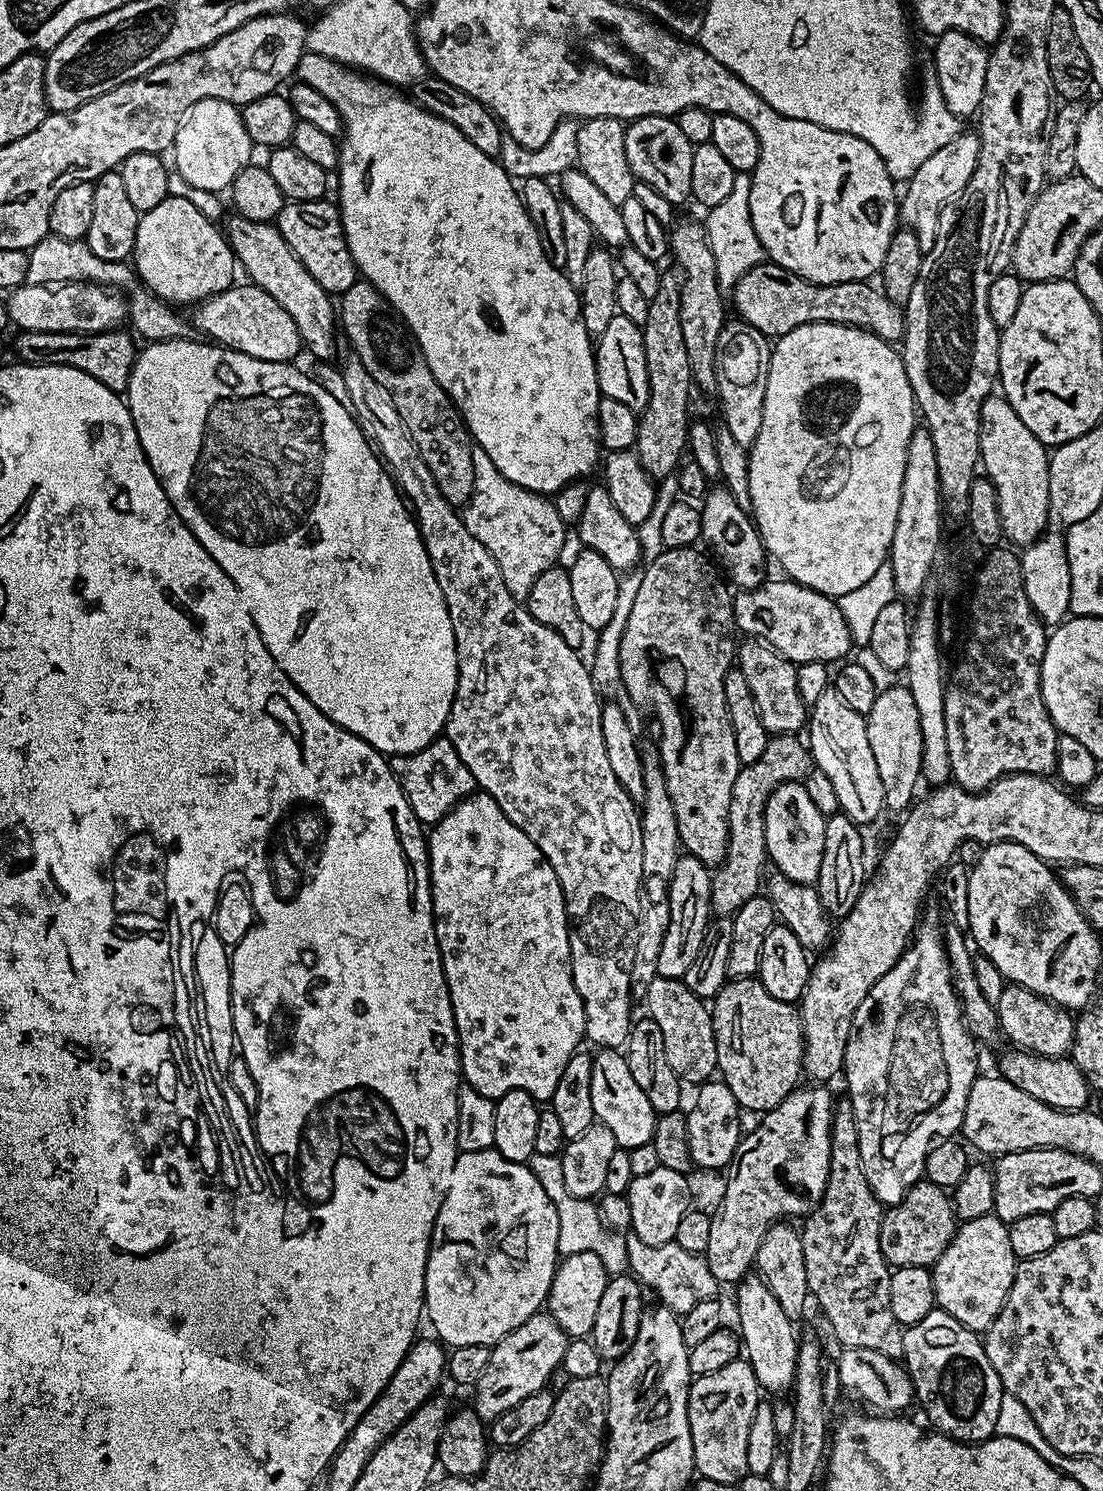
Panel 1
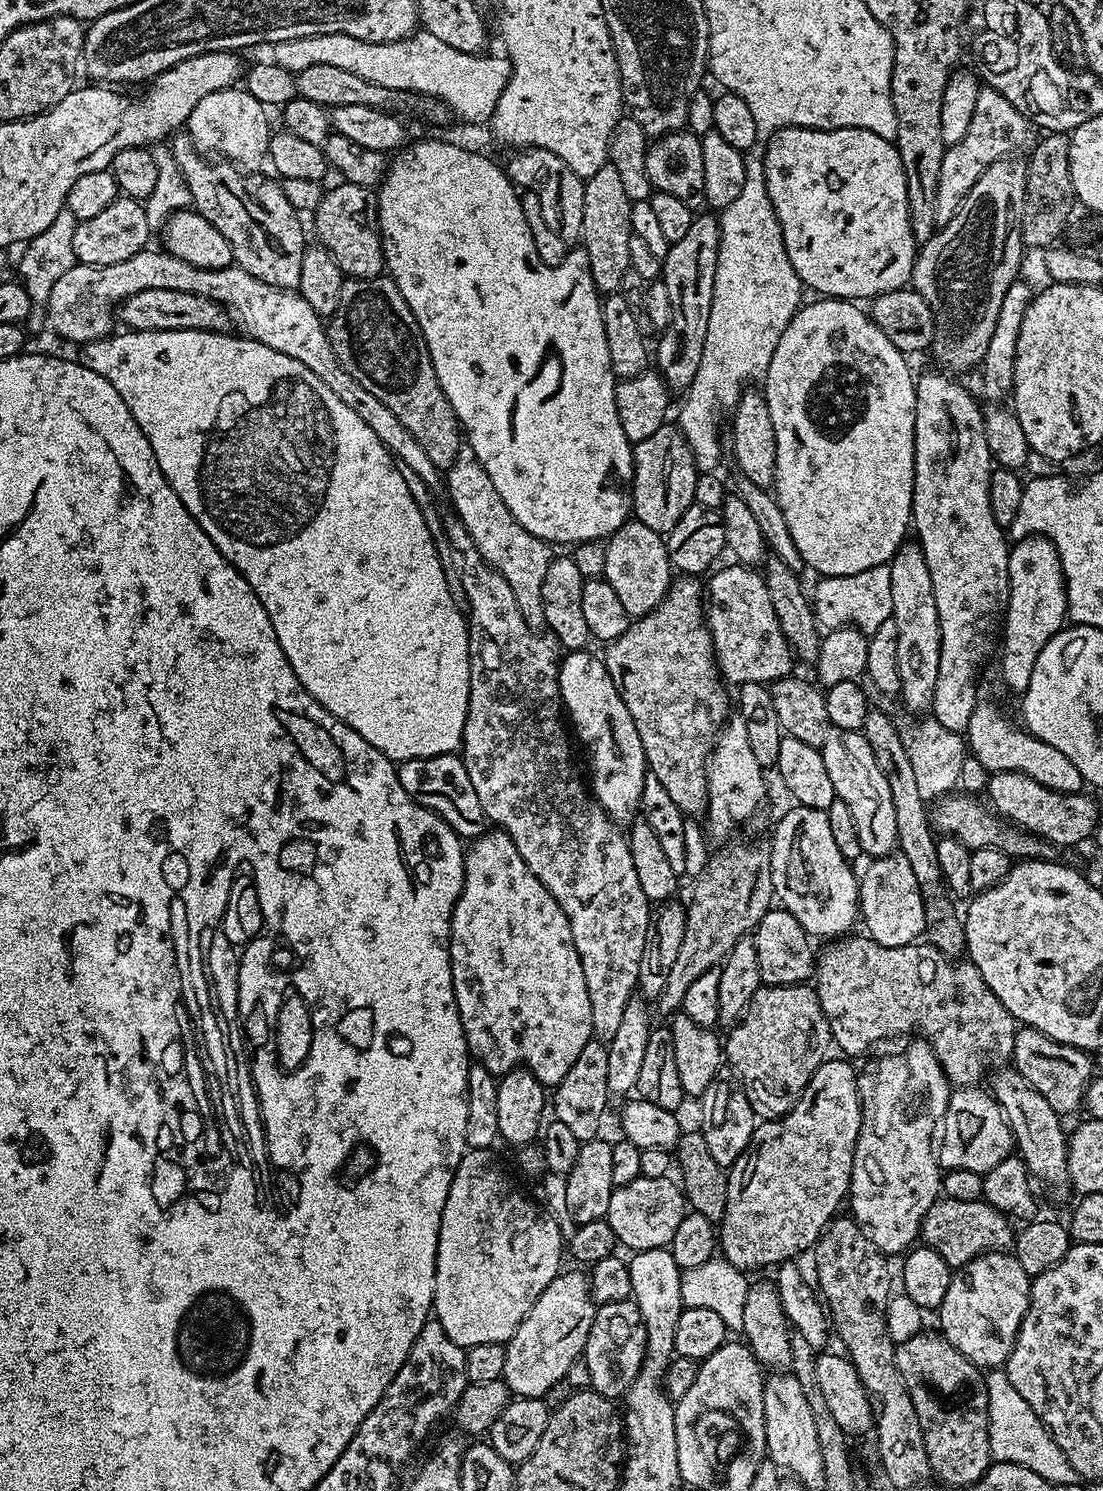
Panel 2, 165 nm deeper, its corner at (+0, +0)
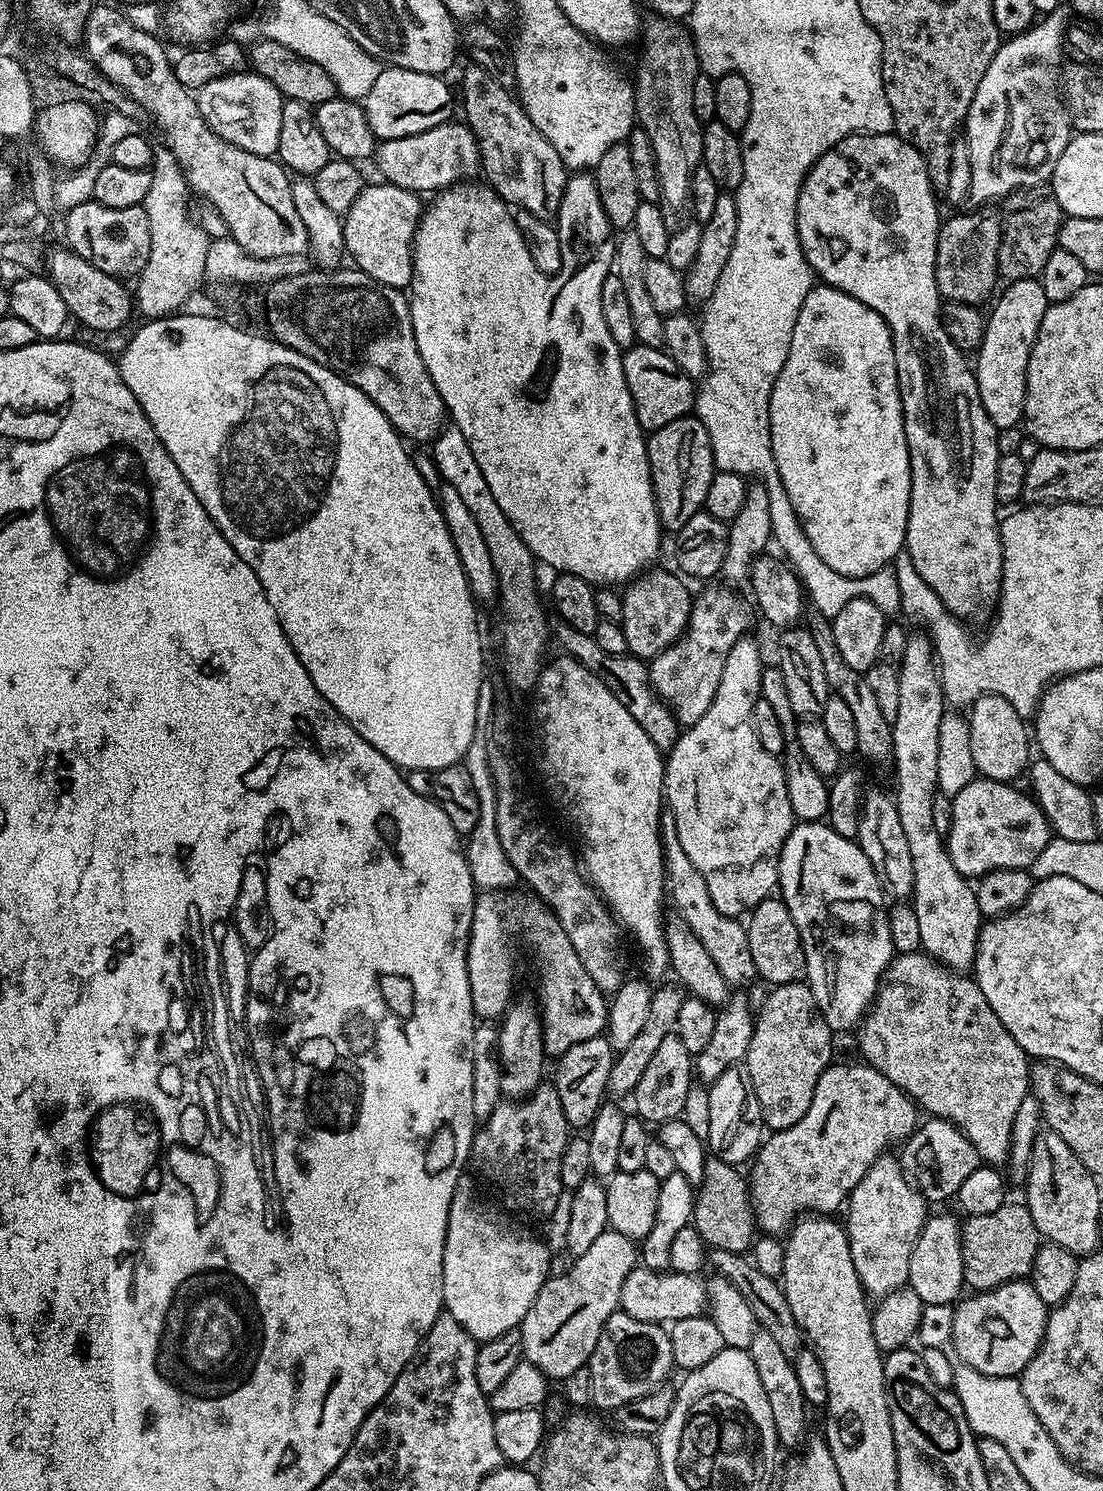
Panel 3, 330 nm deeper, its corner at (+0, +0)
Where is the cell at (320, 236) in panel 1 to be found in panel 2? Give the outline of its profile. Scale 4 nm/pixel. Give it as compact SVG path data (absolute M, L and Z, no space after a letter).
M347 182L339 183L332 189L329 187L318 202L314 213L317 236L315 239L333 256L334 262L345 277L369 280L385 271L384 243L380 240L376 218L378 196L371 188Z

